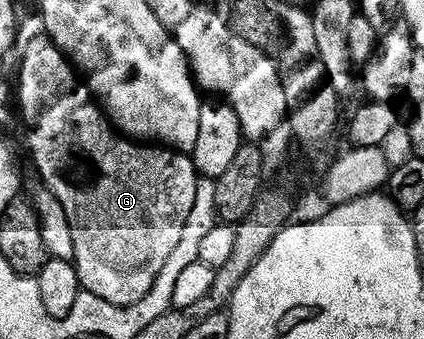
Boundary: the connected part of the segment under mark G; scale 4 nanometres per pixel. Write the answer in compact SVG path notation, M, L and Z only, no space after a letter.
M37 37L27 40L23 46L24 56L20 59L20 115L24 118L25 129L28 130L28 151L32 154L32 163L36 166L41 181L48 186L49 193L56 198L55 206L68 223L74 245L71 262L76 268L80 286L87 294L98 297L115 307L134 305L138 301L142 301L146 297L146 293L150 293L150 289L154 287L154 281L158 279L158 273L162 273L166 261L170 261L170 253L174 253L174 249L178 249L178 241L182 241L182 229L186 229L186 217L190 217L190 209L194 207L196 200L198 186L196 166L192 164L192 160L187 154L177 153L171 149L161 149L156 145L137 145L117 134L106 122L101 108L93 102L89 92L87 90L80 91L79 85L76 84L77 72L68 62L67 57L52 44L51 39Z

